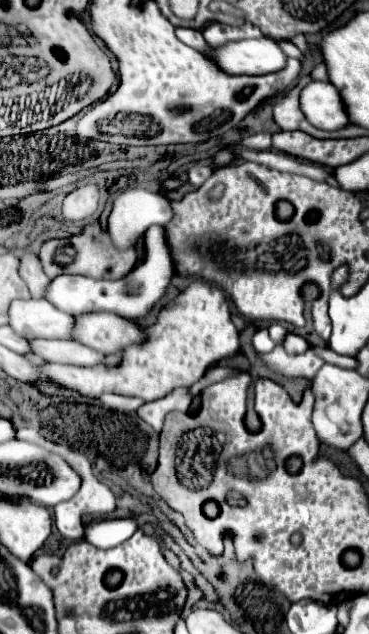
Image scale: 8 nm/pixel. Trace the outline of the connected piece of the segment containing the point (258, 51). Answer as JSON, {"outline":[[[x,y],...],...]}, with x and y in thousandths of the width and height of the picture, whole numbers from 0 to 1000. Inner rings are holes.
{"outline":[[[480,44],[474,47],[480,60],[496,63],[507,73],[528,76],[534,82],[545,82],[550,88],[561,88],[572,98],[583,98],[610,117],[626,120],[653,120],[653,117],[729,117],[745,110],[762,110],[772,104],[772,85],[762,82],[762,76],[751,73],[751,66],[740,60],[702,60],[702,63],[648,63],[648,66],[615,66],[604,73],[566,73],[545,54],[545,47],[518,47],[518,44]]]}

